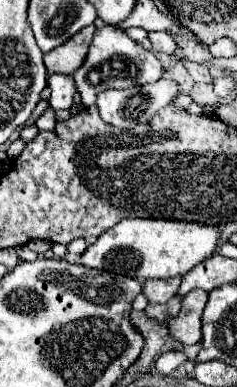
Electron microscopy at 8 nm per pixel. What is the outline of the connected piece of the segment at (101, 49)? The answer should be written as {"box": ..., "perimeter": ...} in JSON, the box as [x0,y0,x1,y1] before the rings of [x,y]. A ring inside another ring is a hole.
{"box":[73,26,165,106],"perimeter":[[[103,26],[95,32],[95,40],[91,42],[91,50],[89,50],[83,66],[73,74],[73,78],[75,78],[75,84],[77,84],[77,92],[83,98],[83,104],[93,106],[97,92],[101,92],[101,84],[103,84],[103,88],[131,88],[131,86],[157,82],[163,74],[165,74],[165,68],[155,58],[155,54],[151,50],[145,50],[139,42],[131,40],[123,30]],[[101,64],[109,64],[109,68],[113,70],[113,76],[101,80],[99,74],[97,74]]]}

